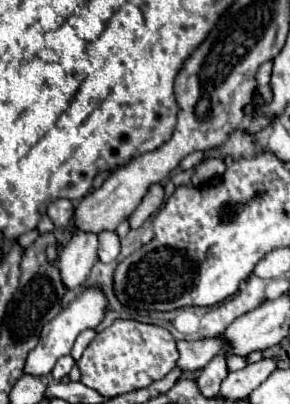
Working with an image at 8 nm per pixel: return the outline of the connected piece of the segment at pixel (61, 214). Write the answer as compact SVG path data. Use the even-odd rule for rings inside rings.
M58 198L54 202L50 202L48 206L48 216L50 220L58 226L58 228L68 228L70 226L70 220L72 220L72 214L74 214L74 206L68 198Z

